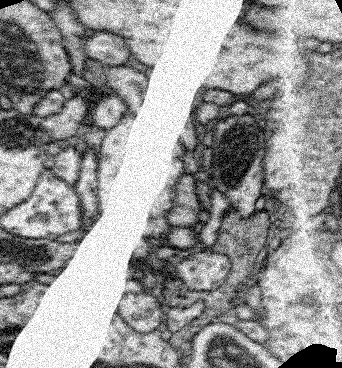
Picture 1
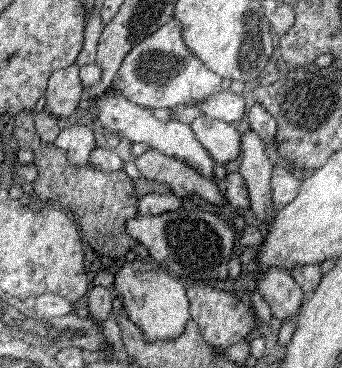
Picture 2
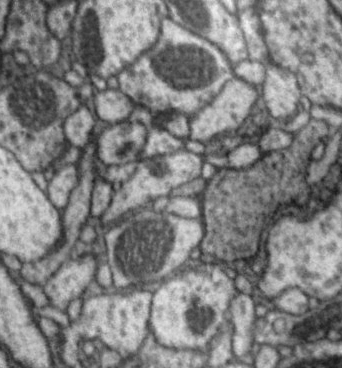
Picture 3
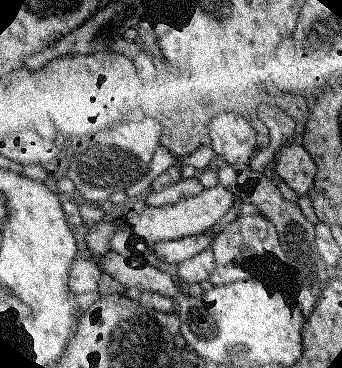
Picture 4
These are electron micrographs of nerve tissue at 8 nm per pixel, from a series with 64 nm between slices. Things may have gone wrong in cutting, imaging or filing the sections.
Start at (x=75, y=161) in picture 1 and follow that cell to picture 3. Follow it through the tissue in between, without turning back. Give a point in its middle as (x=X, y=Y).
(x=112, y=107)

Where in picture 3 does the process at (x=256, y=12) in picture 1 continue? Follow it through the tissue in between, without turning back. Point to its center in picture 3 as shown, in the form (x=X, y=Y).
(x=71, y=281)

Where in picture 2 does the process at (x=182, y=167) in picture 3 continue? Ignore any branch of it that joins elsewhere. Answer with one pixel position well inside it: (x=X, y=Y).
(x=177, y=175)

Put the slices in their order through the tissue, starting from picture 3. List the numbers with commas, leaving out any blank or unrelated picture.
3, 2, 4, 1

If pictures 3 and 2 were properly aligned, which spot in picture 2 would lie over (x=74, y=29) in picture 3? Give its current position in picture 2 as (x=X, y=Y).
(x=267, y=29)

